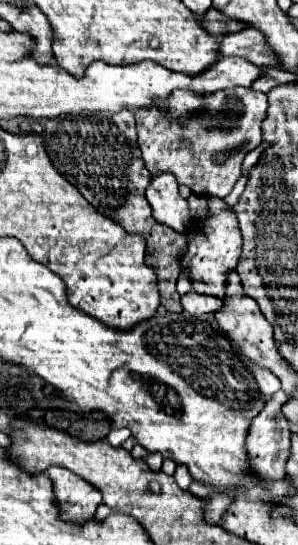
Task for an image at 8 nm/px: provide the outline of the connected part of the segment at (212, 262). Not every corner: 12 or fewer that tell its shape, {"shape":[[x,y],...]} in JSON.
{"shape":[[206,198],[180,266],[192,290],[224,300],[242,234],[232,208]]}

